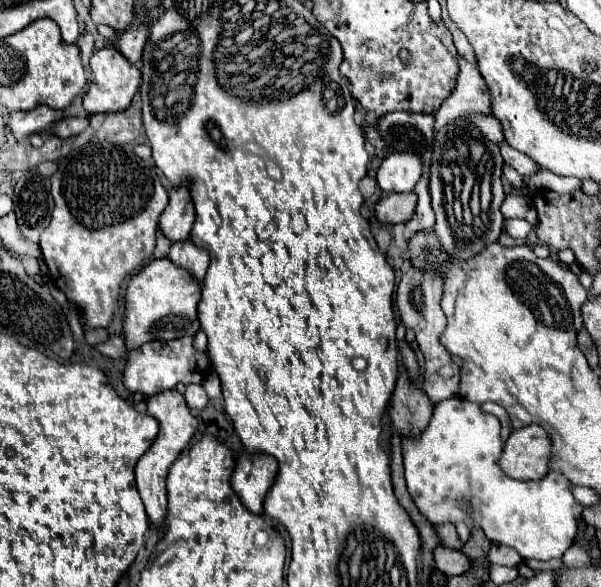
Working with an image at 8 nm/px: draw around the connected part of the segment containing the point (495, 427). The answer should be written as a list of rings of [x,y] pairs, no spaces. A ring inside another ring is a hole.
[[[461,396],[439,402],[429,426],[419,438],[403,438],[403,466],[407,489],[419,512],[429,522],[465,522],[483,528],[491,542],[515,548],[521,558],[553,560],[573,544],[583,506],[571,494],[571,482],[549,471],[541,480],[513,480],[501,466],[501,424]],[[457,500],[469,500],[473,514],[457,508]]]

